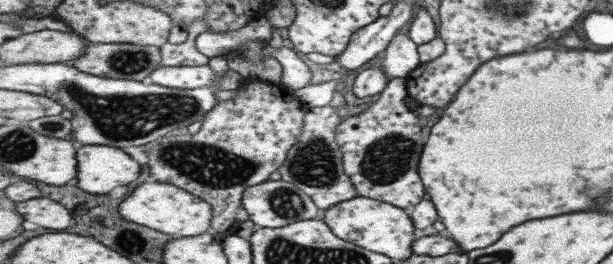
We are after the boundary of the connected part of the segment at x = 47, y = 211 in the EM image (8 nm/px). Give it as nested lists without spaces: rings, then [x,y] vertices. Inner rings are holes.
[[[49,196],[34,198],[25,202],[17,203],[17,210],[27,220],[43,226],[43,228],[53,228],[53,230],[67,230],[75,224],[75,218],[67,207],[59,202],[55,202]]]

